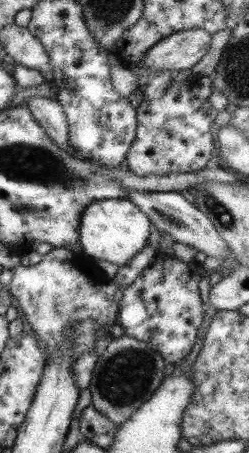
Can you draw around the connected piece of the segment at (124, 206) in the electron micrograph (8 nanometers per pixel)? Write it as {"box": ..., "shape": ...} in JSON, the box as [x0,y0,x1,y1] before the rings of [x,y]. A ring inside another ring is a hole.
{"box":[77,198,149,267],"shape":[[[128,198],[100,200],[85,205],[85,210],[79,215],[77,225],[77,240],[82,254],[94,262],[98,259],[109,261],[118,267],[126,265],[129,259],[138,253],[147,243],[149,219]]]}

